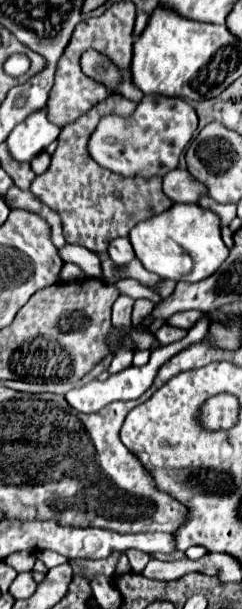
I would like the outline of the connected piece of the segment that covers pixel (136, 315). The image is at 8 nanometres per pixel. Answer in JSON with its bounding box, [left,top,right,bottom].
[132,299,154,321]

